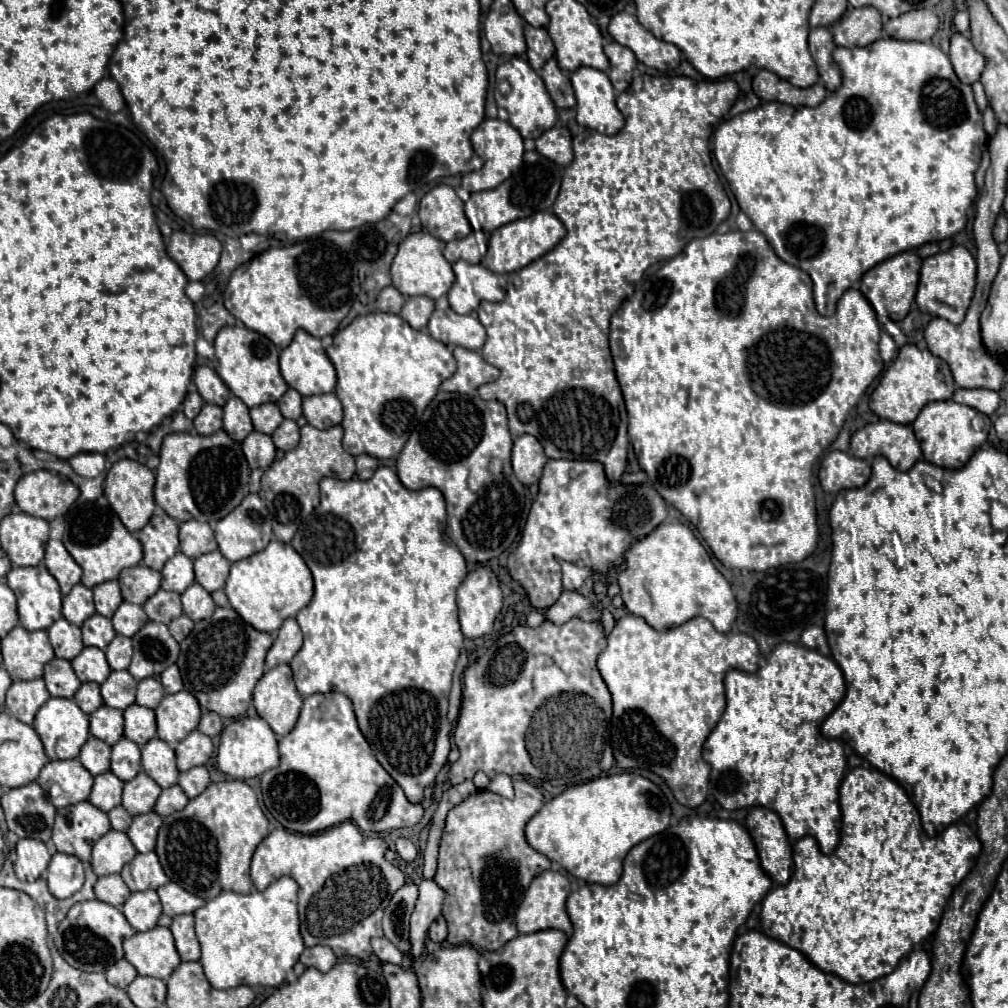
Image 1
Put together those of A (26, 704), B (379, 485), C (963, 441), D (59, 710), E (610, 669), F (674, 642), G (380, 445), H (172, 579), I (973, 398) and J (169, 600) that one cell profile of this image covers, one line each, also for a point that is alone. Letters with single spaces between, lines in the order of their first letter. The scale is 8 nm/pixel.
A
B
C
D
E F
G
H
I
J

